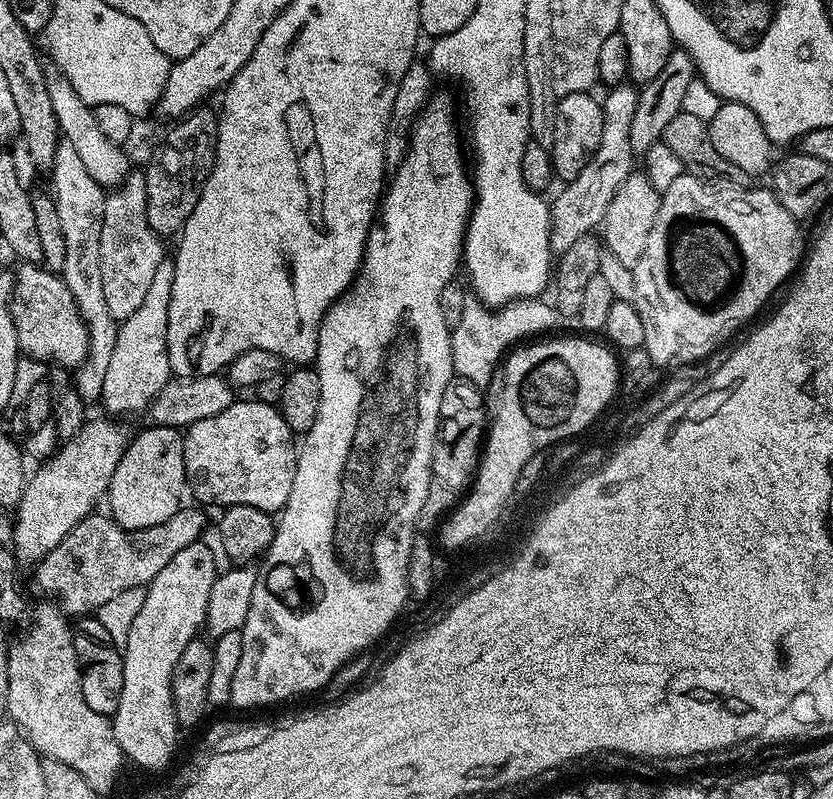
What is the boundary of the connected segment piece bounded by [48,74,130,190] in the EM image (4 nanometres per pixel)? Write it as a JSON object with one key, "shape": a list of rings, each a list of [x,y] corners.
{"shape":[[[63,74],[55,75],[48,76],[48,93],[50,103],[54,106],[54,118],[58,118],[61,137],[68,140],[70,146],[74,146],[75,152],[80,156],[87,172],[90,173],[90,178],[94,178],[94,182],[101,184],[105,190],[119,187],[130,171],[128,156],[124,153],[125,149],[119,144],[110,142],[110,138],[102,134],[96,121],[93,105],[82,102],[82,98],[78,98],[78,92],[74,90],[74,86],[70,86],[70,82]]]}

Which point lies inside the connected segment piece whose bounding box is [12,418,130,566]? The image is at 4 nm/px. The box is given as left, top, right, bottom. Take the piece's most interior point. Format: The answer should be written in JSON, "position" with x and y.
{"position":[61,493]}

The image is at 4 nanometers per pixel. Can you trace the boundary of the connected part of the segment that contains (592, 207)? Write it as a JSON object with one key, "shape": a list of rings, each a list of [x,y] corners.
{"shape":[[[625,82],[620,87],[611,89],[607,94],[609,96],[603,97],[602,100],[604,106],[604,125],[602,126],[602,142],[598,146],[596,155],[584,167],[582,174],[578,174],[578,178],[574,178],[563,185],[564,189],[557,194],[556,201],[553,199],[550,204],[552,209],[550,246],[553,253],[556,254],[570,250],[570,246],[574,246],[574,242],[578,242],[578,238],[589,235],[593,230],[599,229],[603,225],[604,215],[614,198],[614,194],[622,186],[622,182],[626,182],[626,178],[631,176],[634,171],[634,165],[632,165],[634,153],[630,146],[630,124],[634,122],[634,112],[638,110],[639,91],[631,83]]]}

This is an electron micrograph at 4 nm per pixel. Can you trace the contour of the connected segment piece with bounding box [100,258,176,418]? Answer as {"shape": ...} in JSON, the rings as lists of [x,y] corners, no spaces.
{"shape":[[[165,258],[147,288],[142,306],[124,320],[119,321],[114,338],[114,350],[110,353],[110,367],[102,382],[100,400],[105,413],[113,417],[132,416],[151,405],[152,399],[165,388],[172,376],[168,357],[166,326],[170,318],[170,294],[174,290],[175,263]]]}

